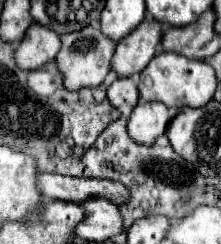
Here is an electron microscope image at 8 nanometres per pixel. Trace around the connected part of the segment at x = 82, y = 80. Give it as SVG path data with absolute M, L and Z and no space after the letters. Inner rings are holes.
M88 24L88 28L82 28L80 32L70 32L60 36L62 38L62 48L56 56L56 66L64 76L64 86L68 90L80 90L80 88L94 88L100 86L106 78L106 74L112 70L112 56L116 52L116 42L106 38L100 32L98 24Z

